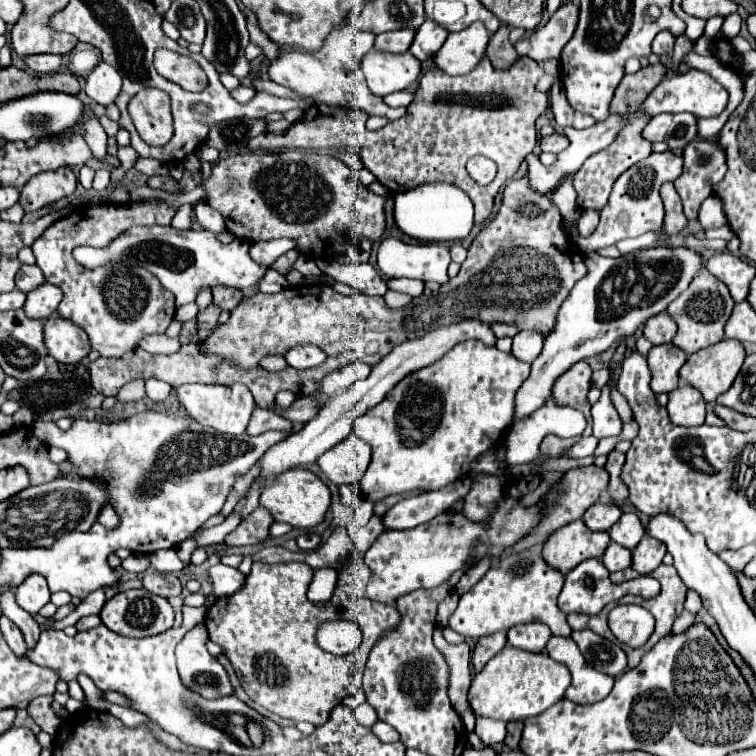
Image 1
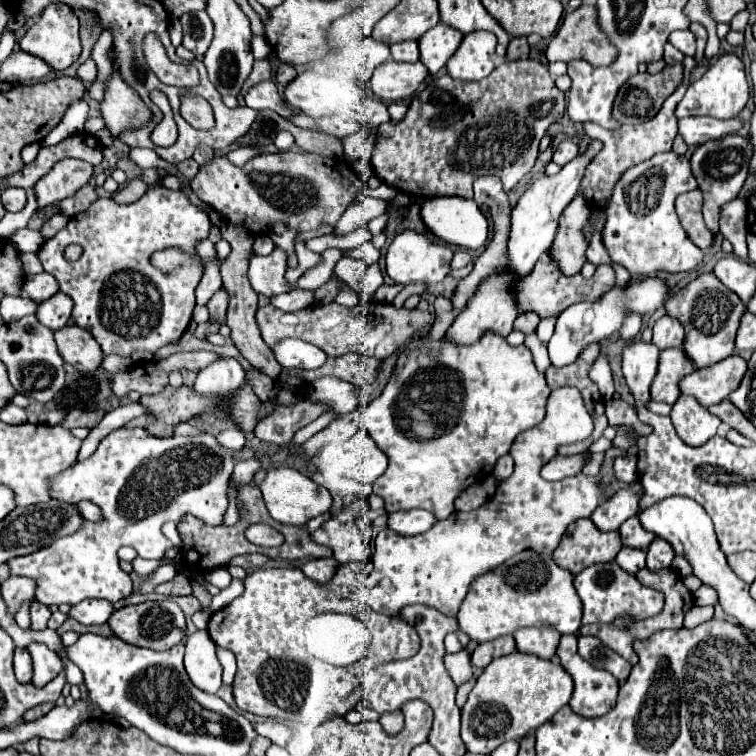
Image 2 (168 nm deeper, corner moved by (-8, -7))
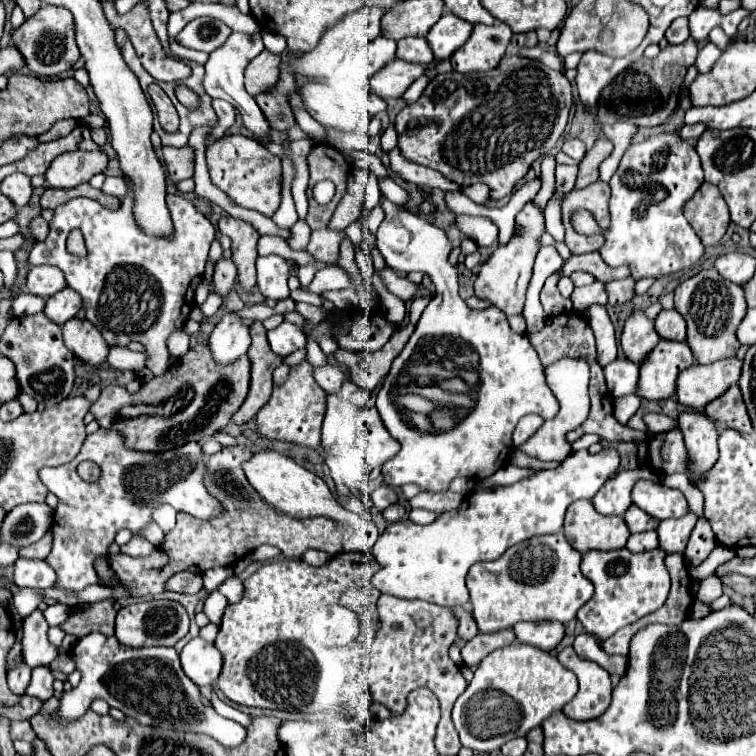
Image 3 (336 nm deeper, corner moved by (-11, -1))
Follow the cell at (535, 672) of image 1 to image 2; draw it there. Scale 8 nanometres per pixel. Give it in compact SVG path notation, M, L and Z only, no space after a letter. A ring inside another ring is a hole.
M514 651L492 661L476 679L462 711L460 737L468 753L490 755L508 739L522 739L568 705L574 691L572 677L556 663Z

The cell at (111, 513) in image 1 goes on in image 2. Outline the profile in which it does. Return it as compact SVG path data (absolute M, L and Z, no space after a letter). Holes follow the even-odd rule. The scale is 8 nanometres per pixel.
M80 501L76 507L78 507L80 515L82 515L86 521L98 521L98 519L100 519L100 507L98 507L98 505L94 505L94 503L90 503L90 501Z

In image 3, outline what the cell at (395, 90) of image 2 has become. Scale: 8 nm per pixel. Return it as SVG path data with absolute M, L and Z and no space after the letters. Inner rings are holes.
M395 57L387 67L383 67L379 73L371 77L371 87L381 99L391 99L391 97L401 97L407 87L421 77L425 71L423 65L417 63L407 63L399 57Z

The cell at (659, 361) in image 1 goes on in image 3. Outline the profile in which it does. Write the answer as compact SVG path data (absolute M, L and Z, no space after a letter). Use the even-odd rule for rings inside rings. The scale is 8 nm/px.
M659 341L641 365L639 391L643 399L669 399L675 393L677 377L693 365L693 353L683 341Z

